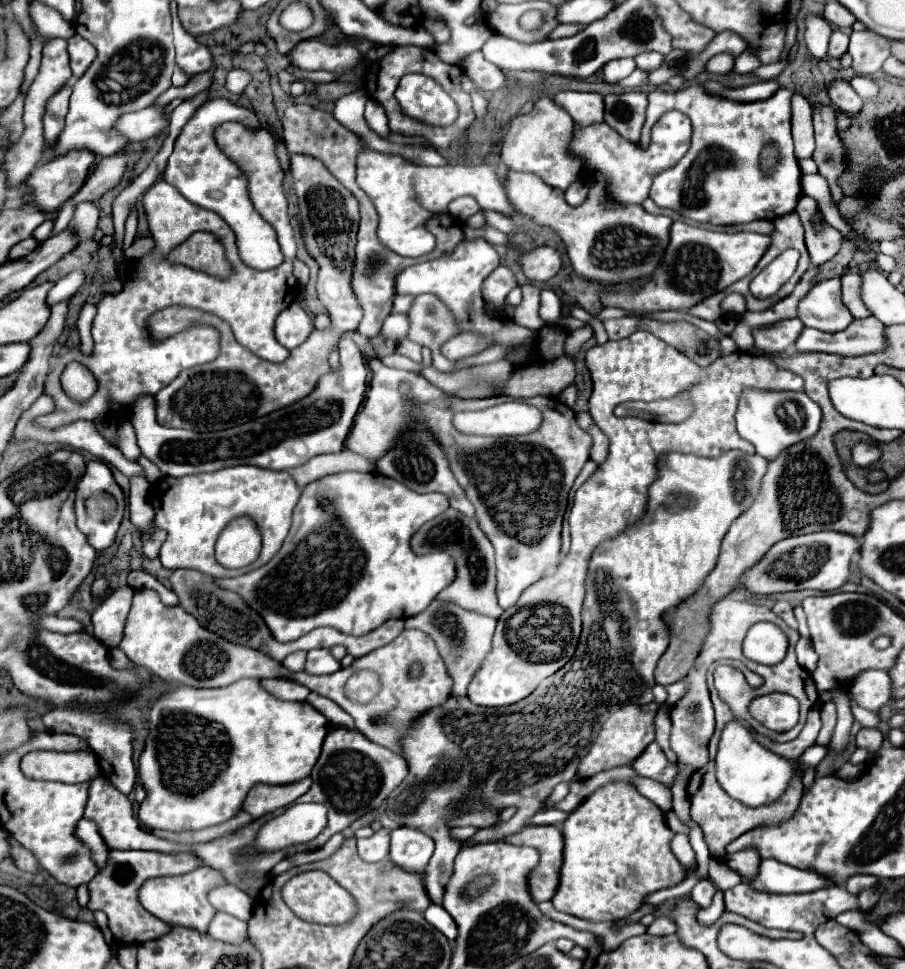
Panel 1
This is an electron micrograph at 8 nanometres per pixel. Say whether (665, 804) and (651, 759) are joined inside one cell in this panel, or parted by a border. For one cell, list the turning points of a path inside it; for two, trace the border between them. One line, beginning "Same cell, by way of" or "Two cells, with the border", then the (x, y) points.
Two cells, with the border (639, 777), (644, 777), (647, 779), (655, 780), (656, 782), (661, 782), (662, 784), (668, 785), (670, 788)

